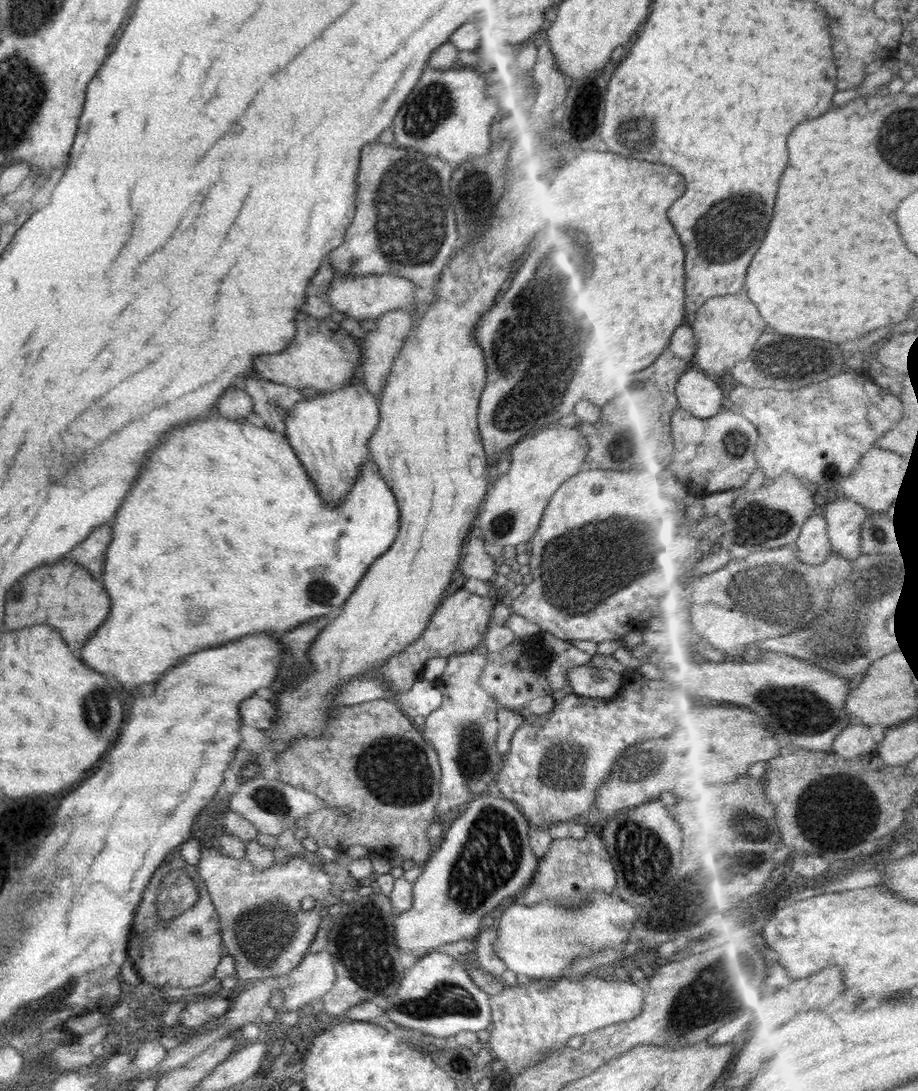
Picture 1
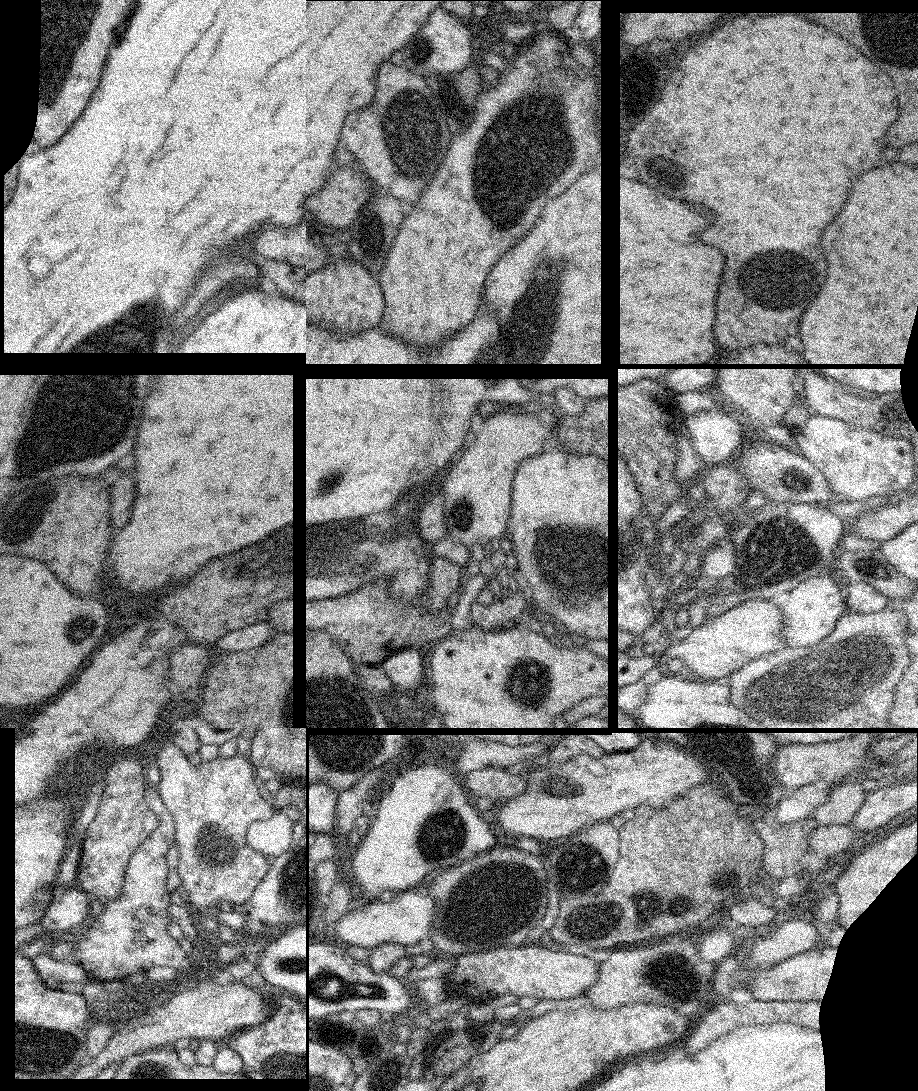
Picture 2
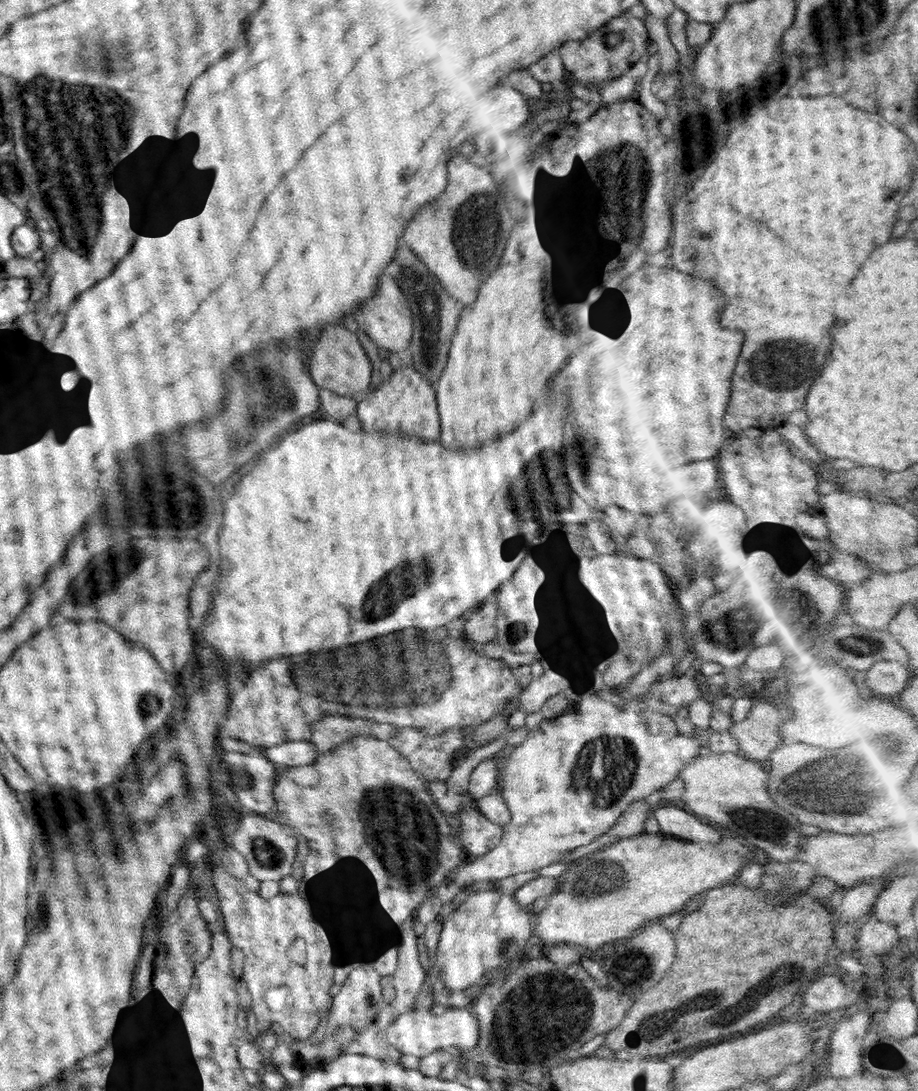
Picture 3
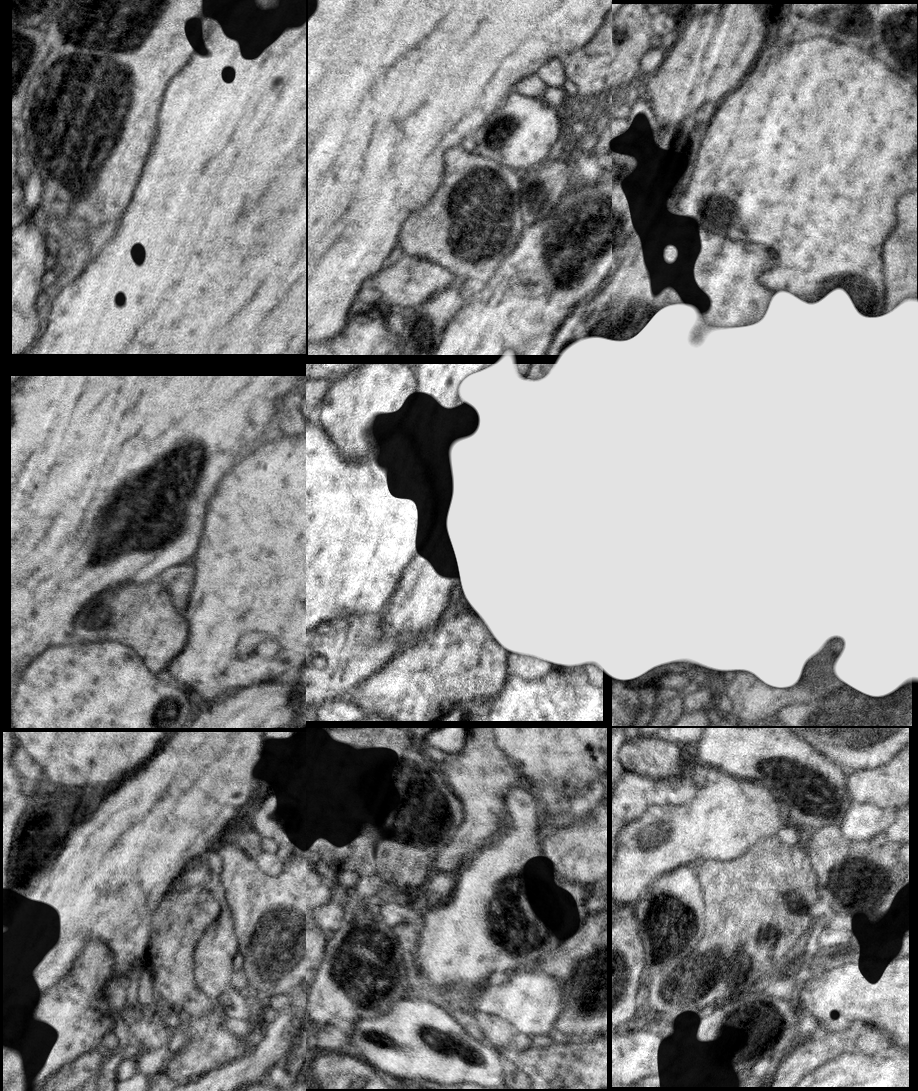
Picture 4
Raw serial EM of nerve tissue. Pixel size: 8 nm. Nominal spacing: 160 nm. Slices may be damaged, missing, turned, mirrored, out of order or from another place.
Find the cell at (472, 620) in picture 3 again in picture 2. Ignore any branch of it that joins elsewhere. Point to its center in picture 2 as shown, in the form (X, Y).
(433, 524)

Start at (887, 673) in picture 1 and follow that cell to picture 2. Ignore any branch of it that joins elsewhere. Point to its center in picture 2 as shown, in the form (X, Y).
(795, 765)

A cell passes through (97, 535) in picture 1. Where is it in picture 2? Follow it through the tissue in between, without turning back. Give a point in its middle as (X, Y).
(122, 491)

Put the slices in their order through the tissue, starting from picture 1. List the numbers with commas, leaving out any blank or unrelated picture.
1, 4, 2, 3

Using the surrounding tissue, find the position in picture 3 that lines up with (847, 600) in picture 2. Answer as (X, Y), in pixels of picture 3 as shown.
(866, 678)

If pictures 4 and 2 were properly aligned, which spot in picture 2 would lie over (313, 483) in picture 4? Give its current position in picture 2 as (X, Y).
(278, 405)

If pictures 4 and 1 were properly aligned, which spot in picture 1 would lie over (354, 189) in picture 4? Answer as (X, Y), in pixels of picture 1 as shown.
(278, 187)

